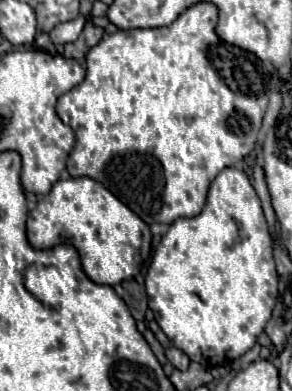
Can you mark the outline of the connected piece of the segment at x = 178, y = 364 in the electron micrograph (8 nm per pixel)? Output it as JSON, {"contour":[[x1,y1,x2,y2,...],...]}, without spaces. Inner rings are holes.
{"contour":[[171,346,171,348,167,348,165,350,165,356,167,356,167,360,177,368,177,370,187,370,189,368,189,356,185,354,185,352,181,352,179,348,175,348,175,346]]}

